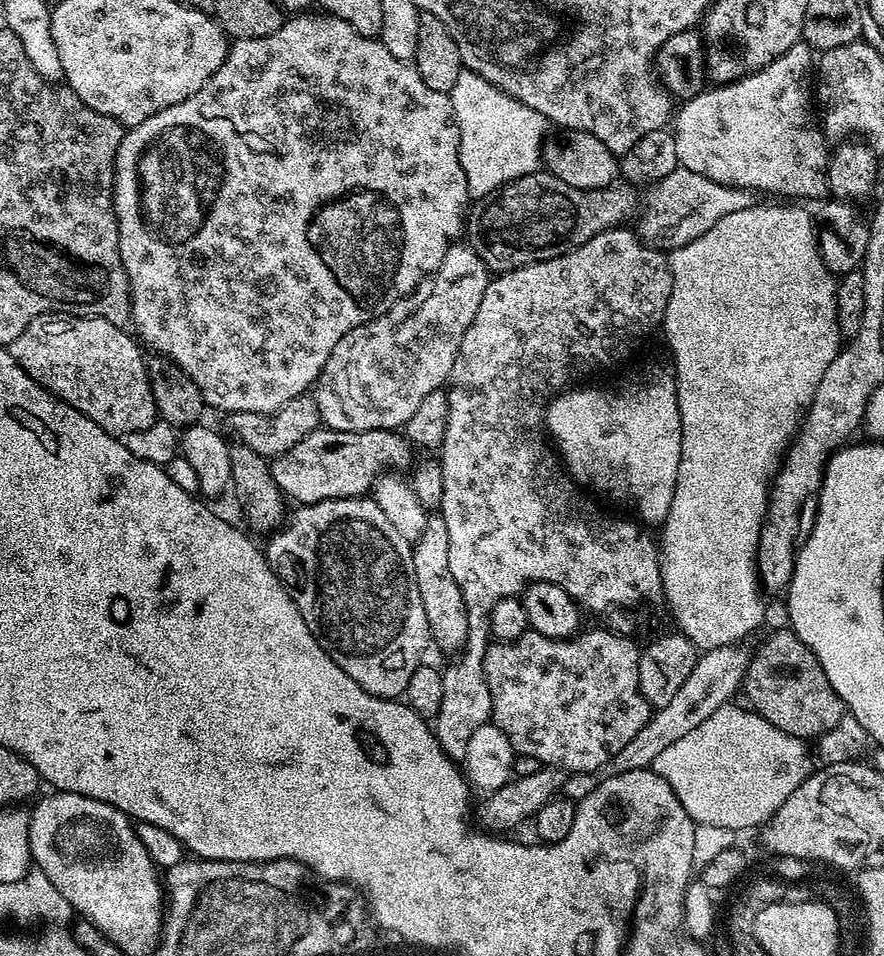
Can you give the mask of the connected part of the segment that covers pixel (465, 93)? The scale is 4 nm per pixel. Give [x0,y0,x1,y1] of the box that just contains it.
[450,75,550,198]

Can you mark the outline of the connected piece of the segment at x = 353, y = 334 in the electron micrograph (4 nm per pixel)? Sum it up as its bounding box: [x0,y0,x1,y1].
[314,243,489,432]

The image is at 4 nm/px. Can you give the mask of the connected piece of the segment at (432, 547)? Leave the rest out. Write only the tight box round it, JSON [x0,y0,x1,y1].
[412,538,468,654]

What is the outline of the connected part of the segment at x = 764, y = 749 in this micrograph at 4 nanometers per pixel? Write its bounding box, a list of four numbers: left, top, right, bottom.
[650,702,814,826]

